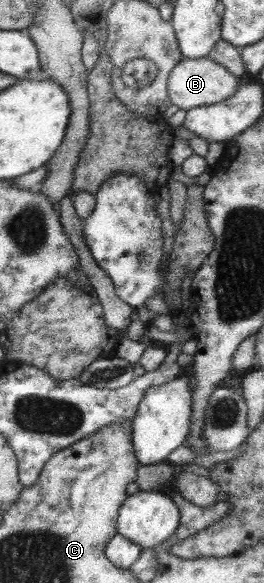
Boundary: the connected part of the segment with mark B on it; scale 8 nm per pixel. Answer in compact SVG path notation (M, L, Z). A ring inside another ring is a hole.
M182 57L179 64L172 69L171 75L168 76L167 96L178 109L186 111L202 105L219 104L221 101L228 100L229 97L235 95L241 85L242 83L238 81L235 74L224 69L219 63L211 61L211 59L190 60Z

